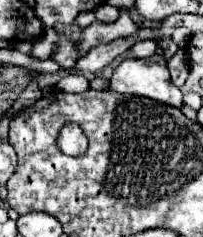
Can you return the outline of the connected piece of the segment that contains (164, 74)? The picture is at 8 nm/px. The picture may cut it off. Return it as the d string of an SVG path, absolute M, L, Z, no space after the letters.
M154 54L144 60L124 60L110 78L110 90L120 94L148 96L156 102L182 108L182 92L172 84L166 60L160 54Z

